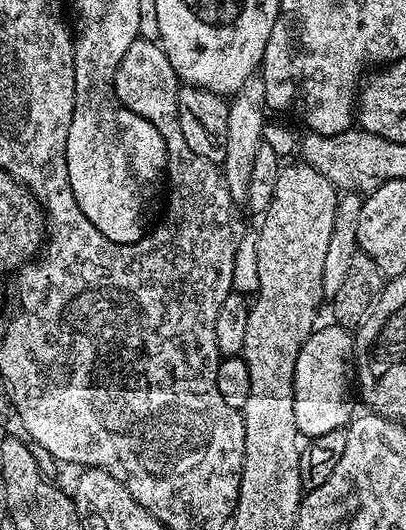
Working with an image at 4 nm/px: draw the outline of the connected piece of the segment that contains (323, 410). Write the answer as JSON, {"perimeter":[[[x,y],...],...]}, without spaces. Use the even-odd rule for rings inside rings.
{"perimeter":[[[334,322],[328,324],[322,328],[318,327],[315,331],[312,331],[310,337],[307,338],[305,344],[301,348],[301,352],[297,356],[297,366],[294,369],[294,402],[295,402],[295,415],[297,416],[297,426],[299,433],[302,437],[306,439],[313,439],[317,436],[326,434],[327,432],[344,429],[349,423],[353,416],[353,411],[351,411],[351,406],[347,398],[347,370],[349,374],[349,367],[351,364],[351,353],[354,351],[354,339],[352,333],[343,326],[338,326]]]}

